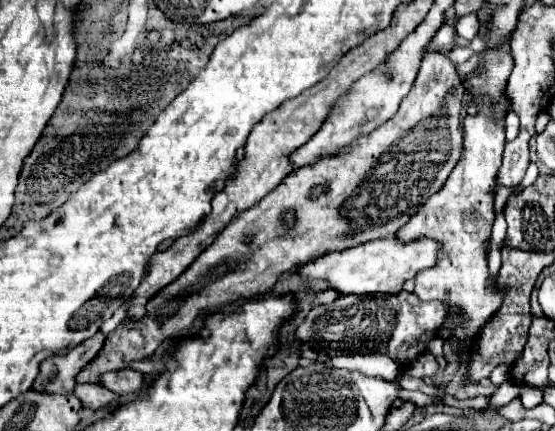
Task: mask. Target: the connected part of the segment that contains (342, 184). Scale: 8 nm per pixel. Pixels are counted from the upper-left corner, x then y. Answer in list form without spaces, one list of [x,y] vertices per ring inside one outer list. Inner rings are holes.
[[[426,53],[412,83],[412,91],[402,99],[398,113],[380,125],[374,133],[356,141],[346,153],[328,157],[310,167],[302,167],[286,177],[258,205],[246,209],[216,237],[216,241],[200,253],[200,257],[170,285],[158,291],[146,305],[142,319],[126,319],[106,335],[100,353],[76,375],[76,383],[100,385],[100,377],[108,371],[120,371],[134,361],[144,361],[170,337],[176,337],[192,327],[194,319],[206,309],[216,309],[236,301],[256,301],[266,295],[278,275],[304,265],[322,253],[342,251],[368,241],[392,237],[418,209],[446,183],[462,155],[462,77],[448,53]]]

